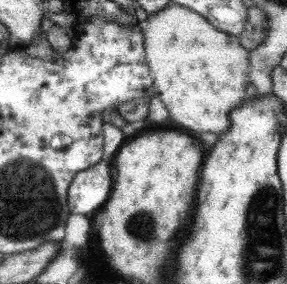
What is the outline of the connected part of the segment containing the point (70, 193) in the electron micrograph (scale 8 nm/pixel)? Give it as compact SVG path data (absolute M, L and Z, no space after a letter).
M99 161L91 168L83 169L75 173L73 180L69 183L66 192L67 207L70 214L89 214L95 208L102 208L102 205L107 200L111 190L111 183L113 179L113 170L111 164Z

